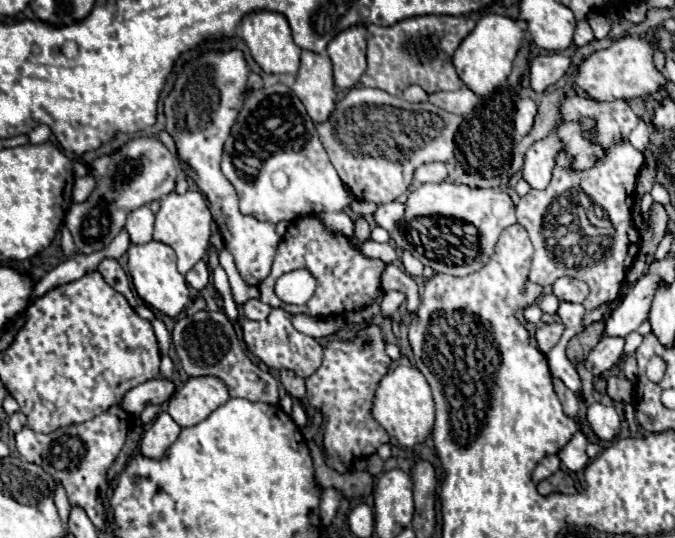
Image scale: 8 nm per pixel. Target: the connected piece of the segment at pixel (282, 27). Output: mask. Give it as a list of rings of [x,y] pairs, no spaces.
[[[252,12],[252,16],[246,16],[240,24],[242,38],[246,46],[250,48],[250,54],[254,62],[266,72],[266,74],[290,74],[296,76],[300,68],[300,48],[294,44],[288,22],[284,16],[276,12]]]

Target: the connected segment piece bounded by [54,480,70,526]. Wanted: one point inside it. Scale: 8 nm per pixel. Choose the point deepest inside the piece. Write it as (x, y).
(60, 498)

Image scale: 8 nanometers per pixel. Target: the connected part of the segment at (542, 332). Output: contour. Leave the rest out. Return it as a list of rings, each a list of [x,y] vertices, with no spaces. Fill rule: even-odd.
[[[552,322],[552,324],[546,324],[546,326],[538,328],[536,330],[536,344],[538,344],[540,352],[546,354],[560,340],[560,336],[562,336],[564,330],[566,328],[564,328],[562,322]]]

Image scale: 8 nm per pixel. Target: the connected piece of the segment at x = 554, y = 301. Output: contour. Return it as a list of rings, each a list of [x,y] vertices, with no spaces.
[[[544,294],[542,300],[538,302],[538,306],[540,306],[540,310],[546,312],[546,314],[556,314],[558,302],[560,302],[560,300],[558,300],[554,294]]]

